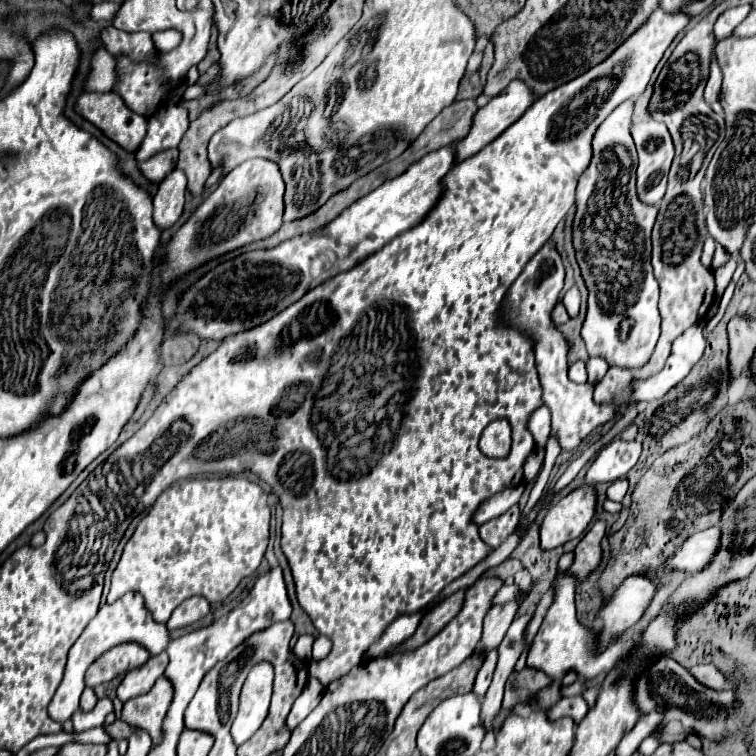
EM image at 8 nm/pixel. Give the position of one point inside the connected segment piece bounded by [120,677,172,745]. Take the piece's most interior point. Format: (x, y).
(147, 711)

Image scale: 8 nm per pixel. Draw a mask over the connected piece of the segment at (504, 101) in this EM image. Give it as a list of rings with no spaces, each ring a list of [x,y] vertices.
[[[512,81],[500,95],[496,95],[484,107],[480,107],[476,111],[474,121],[472,121],[472,131],[468,131],[466,137],[462,137],[460,141],[454,143],[456,145],[456,163],[460,163],[460,161],[464,161],[464,159],[468,159],[472,155],[476,155],[490,141],[494,141],[506,127],[510,127],[514,121],[518,121],[524,115],[524,111],[532,105],[532,101],[534,101],[532,91],[522,81]]]

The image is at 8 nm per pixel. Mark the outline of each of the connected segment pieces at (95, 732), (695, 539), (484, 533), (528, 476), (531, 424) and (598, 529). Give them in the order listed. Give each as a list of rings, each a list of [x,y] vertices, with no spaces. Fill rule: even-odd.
[[[104,727],[84,731],[84,733],[76,735],[76,739],[78,739],[80,743],[110,743],[110,741],[114,741],[112,737],[108,737],[108,733],[106,733]]]
[[[710,527],[706,531],[694,533],[668,561],[666,569],[678,569],[686,573],[696,573],[712,563],[712,557],[720,549],[720,527]]]
[[[514,505],[512,509],[508,509],[506,513],[502,513],[500,517],[480,525],[480,537],[486,545],[490,545],[492,549],[500,547],[502,541],[514,533],[516,525],[518,525],[518,519],[520,519],[520,509],[518,505]]]
[[[537,448],[530,457],[528,457],[528,461],[526,461],[526,465],[524,465],[524,479],[526,481],[532,481],[532,479],[536,479],[536,475],[539,474],[545,456],[544,448]]]
[[[546,405],[536,409],[536,413],[532,413],[532,417],[528,419],[528,431],[534,435],[534,441],[538,447],[546,445],[550,435],[550,413]]]
[[[596,521],[590,527],[590,531],[582,537],[582,541],[578,543],[574,565],[568,569],[568,573],[576,575],[578,581],[584,581],[586,575],[596,569],[596,565],[600,561],[600,555],[602,555],[600,541],[602,541],[604,533],[606,533],[606,523],[604,521]]]

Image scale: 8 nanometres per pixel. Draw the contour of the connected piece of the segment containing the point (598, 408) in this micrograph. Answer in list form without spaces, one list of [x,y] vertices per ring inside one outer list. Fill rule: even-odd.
[[[548,241],[536,253],[536,257],[532,257],[532,261],[524,267],[520,277],[504,295],[504,301],[500,305],[500,321],[504,321],[510,327],[522,325],[524,335],[534,339],[534,353],[536,353],[536,367],[538,367],[538,375],[542,383],[542,397],[552,411],[552,437],[558,441],[562,451],[572,451],[580,445],[580,441],[592,429],[614,419],[616,409],[612,405],[594,405],[592,389],[572,383],[566,375],[568,343],[564,335],[552,325],[552,319],[550,319],[550,313],[554,305],[558,303],[562,285],[564,285],[564,265],[554,243]]]

